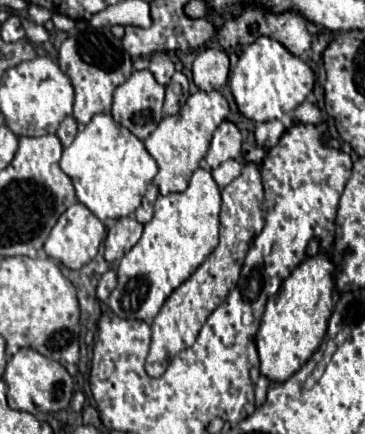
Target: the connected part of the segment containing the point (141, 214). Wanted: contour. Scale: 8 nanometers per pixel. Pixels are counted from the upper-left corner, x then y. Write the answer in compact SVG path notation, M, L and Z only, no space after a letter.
M144 199L142 205L136 209L136 219L138 219L140 223L148 223L148 221L152 219L152 215L154 215L154 207Z

